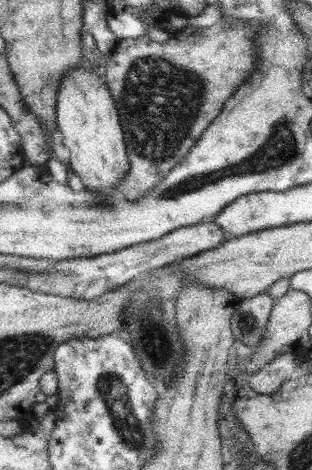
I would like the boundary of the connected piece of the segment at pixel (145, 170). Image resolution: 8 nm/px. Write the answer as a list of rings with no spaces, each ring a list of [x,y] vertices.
[[[219,19],[209,27],[191,27],[186,24],[162,44],[146,35],[119,39],[114,49],[102,57],[105,85],[118,112],[129,164],[124,178],[113,189],[120,194],[122,201],[134,202],[150,192],[150,188],[154,188],[186,156],[204,129],[218,116],[226,100],[251,75],[257,65],[254,56],[255,28],[256,21],[246,22],[242,19],[231,23]]]

